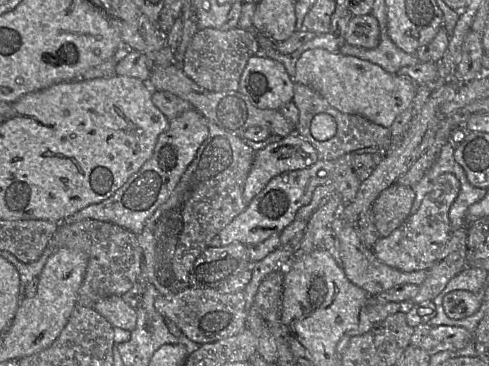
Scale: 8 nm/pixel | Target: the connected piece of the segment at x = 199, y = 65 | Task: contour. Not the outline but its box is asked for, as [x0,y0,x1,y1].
[182,27,260,91]

